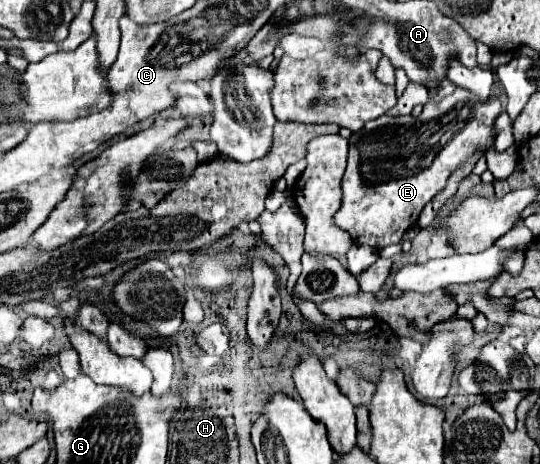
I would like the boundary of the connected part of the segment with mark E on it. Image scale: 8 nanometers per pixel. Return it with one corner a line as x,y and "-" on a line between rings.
455,89
453,95
445,97
443,101
429,101
423,107
423,113
419,117
389,117
381,115
369,123
357,133
351,133
349,137
349,159
347,159
347,171
343,177
343,207
339,209
335,221
341,225
341,229
349,231
351,239
359,245
369,245
371,249
379,251
389,245
399,245
403,233
417,223
419,213
423,207
445,187
449,175
467,161
479,147
487,147
485,157
489,171
495,179
505,179
513,173
517,163
517,149
511,147
505,153
497,153
493,147
491,129
501,113
503,105
499,97
493,93
487,101
481,101
475,93
467,89

